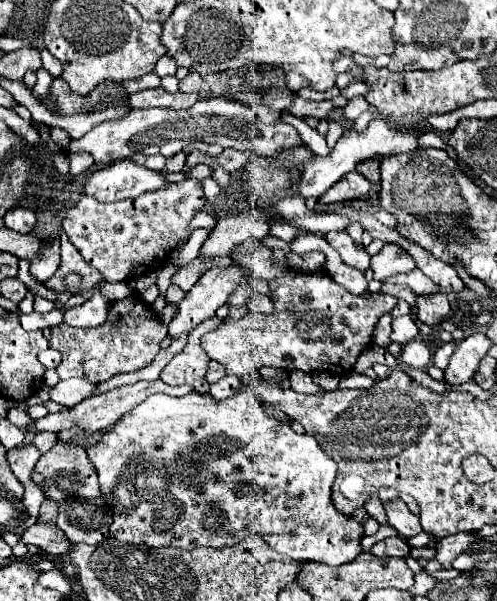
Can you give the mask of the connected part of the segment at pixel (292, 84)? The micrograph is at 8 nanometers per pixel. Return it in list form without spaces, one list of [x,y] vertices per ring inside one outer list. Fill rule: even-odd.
[[[291,71],[285,74],[285,80],[287,80],[287,88],[297,92],[299,88],[304,88],[309,86],[309,81],[306,78],[301,78],[300,75],[295,76]]]

